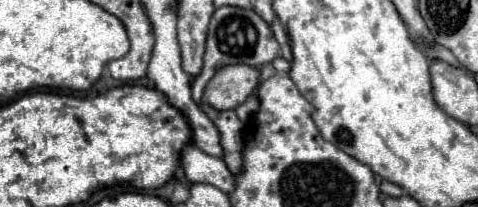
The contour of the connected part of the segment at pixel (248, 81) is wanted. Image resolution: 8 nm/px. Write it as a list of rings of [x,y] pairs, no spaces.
[[[231,64],[217,70],[209,80],[203,102],[217,110],[233,110],[243,104],[259,84],[259,68],[249,64]]]

